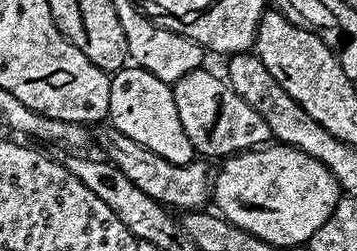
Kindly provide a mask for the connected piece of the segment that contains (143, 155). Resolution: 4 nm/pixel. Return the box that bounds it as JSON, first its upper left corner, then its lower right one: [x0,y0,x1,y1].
[95,125,211,213]

